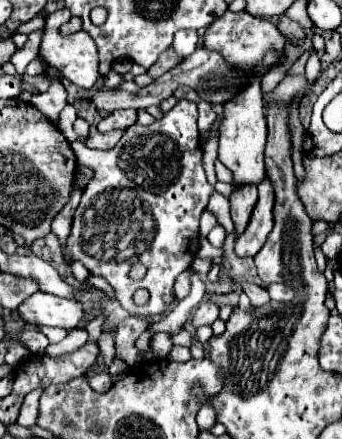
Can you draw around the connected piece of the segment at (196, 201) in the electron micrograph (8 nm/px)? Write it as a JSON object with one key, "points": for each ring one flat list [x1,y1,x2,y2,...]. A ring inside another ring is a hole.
{"points":[[179,99,179,103,165,113,153,125,131,125,121,137,121,141,107,151,95,151,85,147,81,141,71,143,71,149,79,165,93,169,93,179,87,183,81,195,81,203,75,209,71,231,67,237,67,253,73,261,81,261,91,275,103,275,115,287,117,299,125,311,135,317,153,317,167,311,173,301,173,283,179,273,191,267,199,251,199,215,207,209,209,197,215,191,207,183,203,163,201,163,201,145,199,145,199,127,197,127,197,103],[133,265,145,265,149,271,143,279,131,279],[145,287,151,293,151,301,145,307,133,303,133,293]]}

